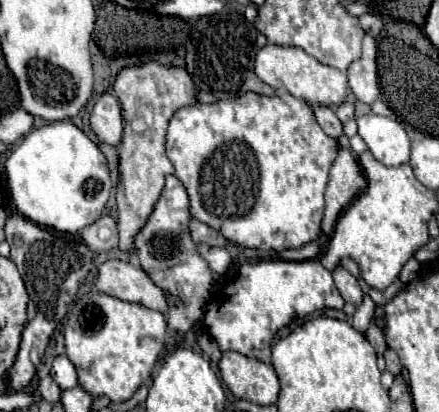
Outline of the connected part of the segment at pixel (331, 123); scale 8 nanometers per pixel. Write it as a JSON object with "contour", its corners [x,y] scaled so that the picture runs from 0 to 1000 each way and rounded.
{"contour":[[[718,257],[718,262],[713,262],[713,277],[718,277],[722,301],[731,306],[731,316],[736,316],[745,330],[772,335],[772,330],[781,325],[781,306],[777,306],[777,296],[768,291],[768,282],[759,277],[754,262],[745,262],[745,257]]]}

